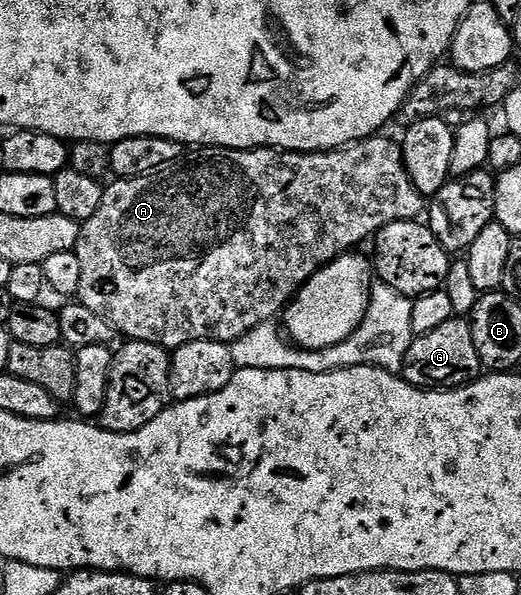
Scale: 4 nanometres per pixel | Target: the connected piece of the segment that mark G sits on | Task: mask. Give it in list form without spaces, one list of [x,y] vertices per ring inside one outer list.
[[[456,317],[445,321],[430,333],[414,336],[405,353],[401,378],[425,391],[445,391],[473,383],[484,374],[485,368],[473,342],[473,329],[466,318]]]

